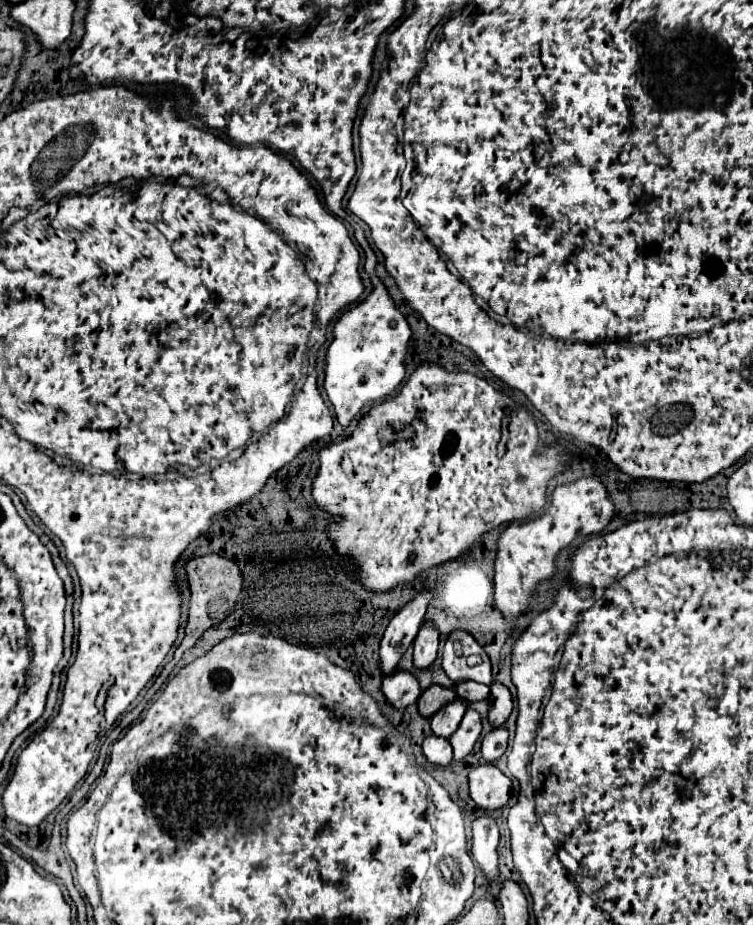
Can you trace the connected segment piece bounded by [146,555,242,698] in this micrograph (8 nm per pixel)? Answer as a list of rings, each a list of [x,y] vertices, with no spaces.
[[[220,555],[196,557],[196,559],[190,559],[186,563],[184,571],[186,571],[186,579],[190,583],[190,603],[188,603],[188,623],[186,623],[185,627],[185,637],[174,652],[173,658],[164,665],[153,685],[148,690],[146,697],[149,696],[151,698],[162,687],[169,674],[182,658],[183,653],[195,645],[196,639],[200,635],[208,627],[220,623],[236,607],[236,595],[238,595],[238,591],[242,587],[242,575],[240,575],[240,569],[238,569],[238,565],[234,561],[224,559]]]

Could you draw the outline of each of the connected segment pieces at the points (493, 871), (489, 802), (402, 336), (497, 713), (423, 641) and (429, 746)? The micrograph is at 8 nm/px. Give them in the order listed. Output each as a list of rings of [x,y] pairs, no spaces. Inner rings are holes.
[[[482,815],[472,825],[472,855],[488,881],[500,879],[496,849],[498,849],[498,825],[490,815]]]
[[[484,763],[470,773],[470,797],[484,811],[494,813],[510,799],[512,781],[492,763]]]
[[[360,227],[356,229],[356,241],[366,253],[364,271],[372,281],[372,293],[362,303],[340,315],[334,325],[334,341],[326,351],[324,365],[324,389],[330,403],[334,405],[336,419],[342,427],[348,427],[348,423],[360,413],[366,403],[390,395],[400,385],[406,373],[404,357],[408,339],[412,335],[404,315],[396,309],[394,301],[390,301],[386,287],[374,273],[376,255],[364,237],[364,231]]]
[[[492,683],[490,689],[492,689],[492,693],[490,693],[488,721],[494,729],[498,729],[506,723],[506,719],[512,713],[512,697],[510,697],[510,691],[500,683]]]
[[[432,623],[420,627],[418,637],[414,639],[414,665],[418,669],[428,669],[438,655],[438,631]]]
[[[428,735],[424,739],[424,743],[422,743],[422,749],[424,749],[426,759],[430,763],[434,763],[434,765],[446,767],[452,761],[452,747],[450,747],[450,743],[446,739],[438,739],[434,735]]]

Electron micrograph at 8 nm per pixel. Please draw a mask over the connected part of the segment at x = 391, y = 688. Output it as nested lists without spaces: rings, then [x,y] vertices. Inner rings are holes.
[[[396,671],[390,679],[382,681],[382,693],[386,697],[386,703],[394,709],[406,709],[408,705],[416,703],[422,695],[418,681],[408,671]]]

